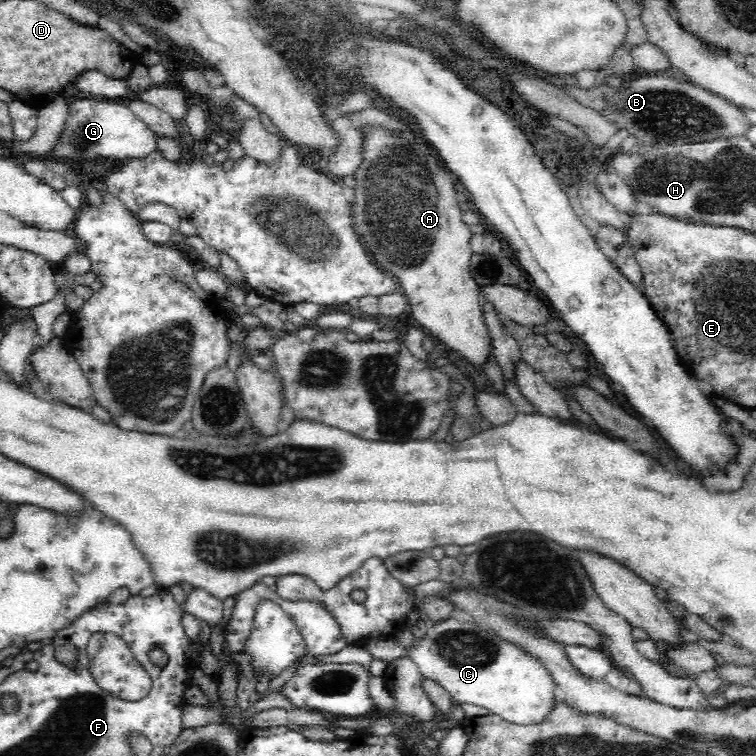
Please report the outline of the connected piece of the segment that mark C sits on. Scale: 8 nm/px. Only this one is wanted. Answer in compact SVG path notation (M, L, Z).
M450 617L443 621L430 624L426 634L412 641L397 641L394 636L378 635L363 637L355 643L372 654L374 660L392 662L396 658L408 656L413 660L424 678L435 680L450 693L451 698L460 705L472 704L490 711L490 714L500 716L504 722L516 725L538 725L542 723L555 708L557 683L552 673L545 667L544 661L538 660L532 653L526 652L521 645L502 639L490 627L484 627L473 622L460 622Z

